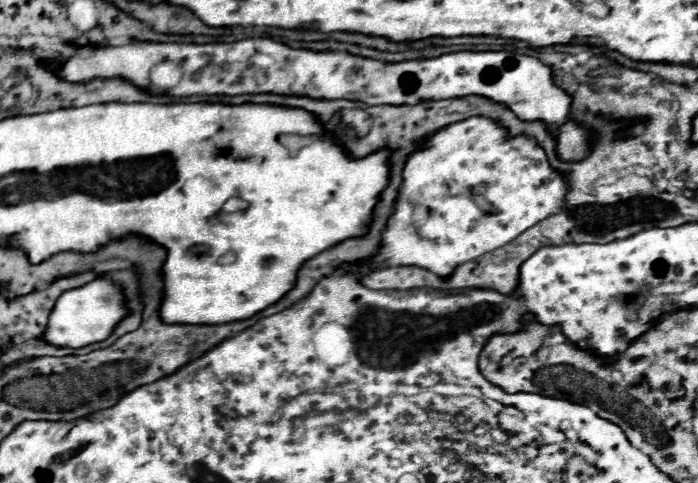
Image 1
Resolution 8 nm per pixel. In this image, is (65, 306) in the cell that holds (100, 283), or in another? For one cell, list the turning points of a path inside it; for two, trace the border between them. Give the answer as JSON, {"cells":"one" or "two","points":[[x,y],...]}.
{"cells":"one","points":[[81,297]]}

